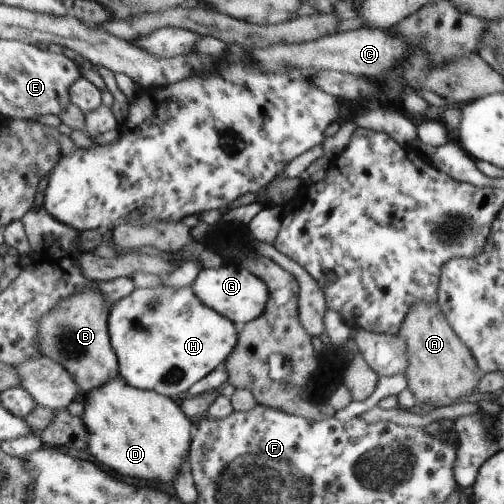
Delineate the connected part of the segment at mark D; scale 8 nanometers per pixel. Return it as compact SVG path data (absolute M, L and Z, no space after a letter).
M117 376L112 382L105 383L104 387L96 388L86 396L85 412L82 419L88 428L88 450L95 462L111 472L119 474L121 478L137 478L151 484L159 482L173 482L181 472L186 456L192 448L192 438L195 434L195 424L171 397L157 394L131 386L123 377Z

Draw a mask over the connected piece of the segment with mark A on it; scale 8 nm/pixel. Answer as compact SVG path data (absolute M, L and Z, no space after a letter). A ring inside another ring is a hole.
M436 300L413 306L405 316L397 336L406 346L408 360L403 373L407 389L411 391L417 404L427 402L435 407L447 406L475 388L479 380L477 364L469 349L453 332L452 326L449 326L448 319Z

